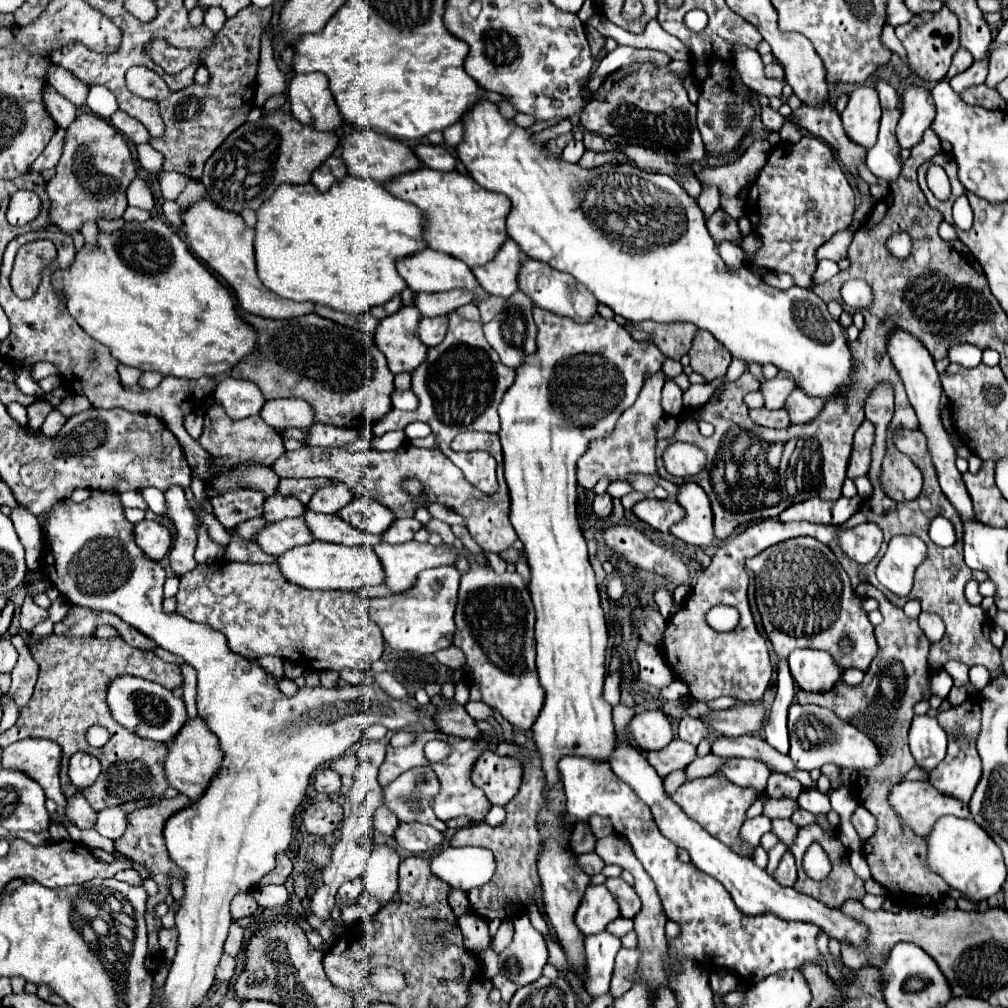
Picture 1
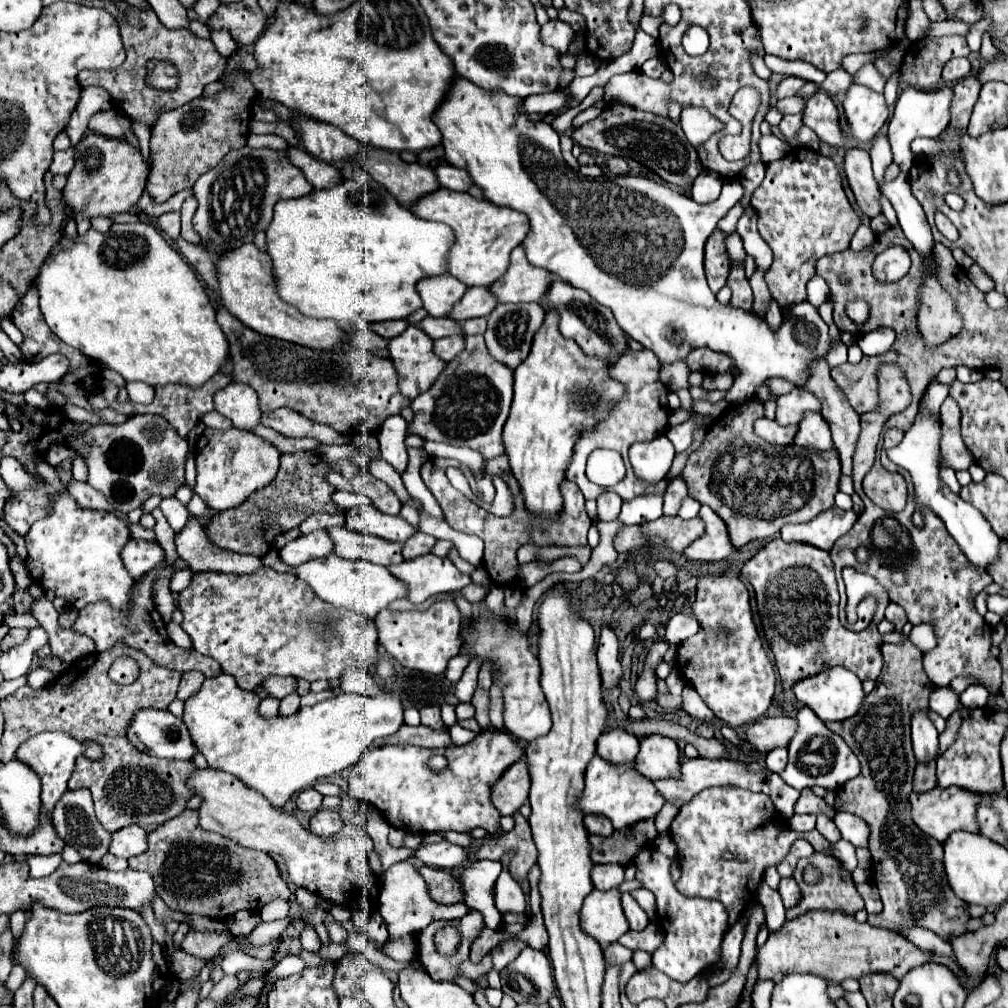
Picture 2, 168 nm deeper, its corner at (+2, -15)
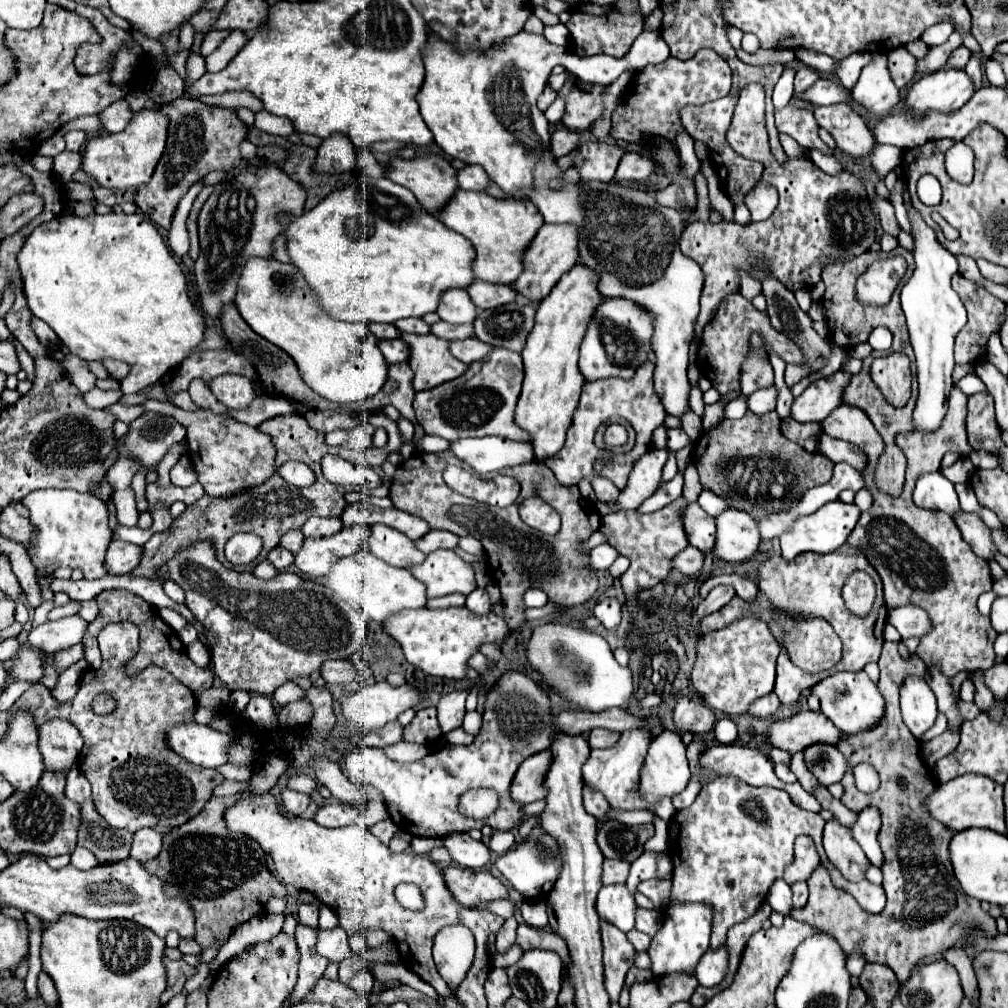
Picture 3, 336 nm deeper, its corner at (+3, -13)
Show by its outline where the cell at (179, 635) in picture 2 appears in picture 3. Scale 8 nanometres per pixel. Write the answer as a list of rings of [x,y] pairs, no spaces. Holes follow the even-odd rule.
[[[194,642],[186,650],[188,650],[190,660],[196,662],[196,666],[210,666],[210,654],[202,642]]]

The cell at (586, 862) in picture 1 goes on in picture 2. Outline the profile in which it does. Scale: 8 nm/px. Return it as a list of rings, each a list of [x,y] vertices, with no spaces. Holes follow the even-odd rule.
[[[599,864],[599,866],[593,866],[593,870],[591,870],[593,886],[597,890],[617,888],[623,882],[623,872],[625,872],[625,868],[621,868],[619,864]]]

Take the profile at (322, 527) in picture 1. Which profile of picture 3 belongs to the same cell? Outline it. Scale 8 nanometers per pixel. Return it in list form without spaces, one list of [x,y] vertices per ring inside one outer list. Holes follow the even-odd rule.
[[[372,526],[372,534],[368,538],[368,550],[388,562],[390,566],[410,568],[414,564],[424,562],[426,554],[416,548],[416,544],[398,530],[390,526]]]

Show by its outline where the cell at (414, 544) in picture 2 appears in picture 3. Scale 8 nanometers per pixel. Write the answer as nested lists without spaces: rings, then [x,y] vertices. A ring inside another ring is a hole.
[[[430,530],[426,536],[422,536],[420,540],[416,540],[416,546],[422,550],[422,552],[426,552],[426,554],[430,554],[430,552],[434,552],[434,550],[440,550],[440,548],[458,548],[458,540],[460,540],[460,536],[456,536],[456,534],[452,534],[452,532],[448,532],[448,530]]]

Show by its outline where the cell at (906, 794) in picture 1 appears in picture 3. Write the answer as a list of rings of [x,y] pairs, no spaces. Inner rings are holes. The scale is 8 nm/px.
[[[968,774],[954,778],[948,784],[940,784],[934,794],[926,798],[926,808],[930,814],[952,830],[966,830],[966,828],[990,828],[1000,834],[1006,832],[1004,824],[1004,802],[1002,802],[1002,784],[984,778],[984,774]]]

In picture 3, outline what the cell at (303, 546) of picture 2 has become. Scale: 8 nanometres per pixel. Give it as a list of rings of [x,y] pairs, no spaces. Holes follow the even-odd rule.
[[[354,526],[354,528],[342,528],[334,536],[326,538],[306,538],[302,550],[296,554],[296,566],[312,576],[322,578],[326,576],[332,566],[346,556],[352,556],[366,548],[366,540],[370,534],[370,526]]]

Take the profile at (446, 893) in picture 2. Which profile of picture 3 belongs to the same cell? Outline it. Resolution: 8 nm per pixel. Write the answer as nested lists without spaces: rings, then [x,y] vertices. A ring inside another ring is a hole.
[[[448,866],[444,870],[444,880],[462,906],[478,906],[508,898],[508,888],[488,870],[474,872],[460,866]]]

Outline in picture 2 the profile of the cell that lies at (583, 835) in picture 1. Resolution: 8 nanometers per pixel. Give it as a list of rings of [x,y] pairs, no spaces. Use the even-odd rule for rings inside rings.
[[[647,818],[647,820],[641,820],[627,830],[619,830],[617,842],[615,842],[615,834],[609,838],[589,836],[591,862],[593,864],[617,862],[621,866],[627,866],[633,860],[633,856],[637,854],[637,850],[653,844],[657,834],[659,832],[655,828],[655,818]]]

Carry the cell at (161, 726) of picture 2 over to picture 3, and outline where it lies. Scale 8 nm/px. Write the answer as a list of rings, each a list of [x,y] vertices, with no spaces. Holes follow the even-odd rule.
[[[192,722],[172,726],[168,734],[168,744],[176,754],[184,756],[192,764],[204,768],[218,768],[222,764],[228,764],[232,736],[210,726],[200,726]]]

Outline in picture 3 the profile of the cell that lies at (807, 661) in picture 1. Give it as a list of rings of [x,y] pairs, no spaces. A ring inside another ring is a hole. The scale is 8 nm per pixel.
[[[864,670],[860,672],[836,672],[812,688],[812,694],[820,698],[822,712],[832,720],[842,732],[858,734],[860,730],[872,730],[880,718],[884,718],[884,696],[878,686],[868,678]]]

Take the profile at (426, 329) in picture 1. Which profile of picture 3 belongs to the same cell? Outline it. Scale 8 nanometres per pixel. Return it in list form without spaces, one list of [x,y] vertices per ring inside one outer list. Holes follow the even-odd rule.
[[[466,338],[466,340],[454,340],[450,342],[450,352],[462,360],[464,364],[472,364],[478,362],[480,358],[484,358],[488,354],[488,350],[492,350],[488,344],[480,342],[478,338]]]

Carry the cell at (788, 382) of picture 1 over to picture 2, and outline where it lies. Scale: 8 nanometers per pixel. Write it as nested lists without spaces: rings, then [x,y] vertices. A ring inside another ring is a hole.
[[[793,388],[789,394],[779,396],[775,402],[777,402],[775,420],[781,426],[797,424],[803,418],[803,412],[807,412],[807,410],[819,412],[819,408],[821,408],[819,400],[811,392],[805,392],[805,390],[799,390],[799,388]]]

